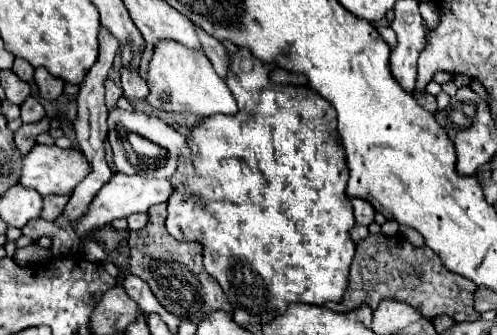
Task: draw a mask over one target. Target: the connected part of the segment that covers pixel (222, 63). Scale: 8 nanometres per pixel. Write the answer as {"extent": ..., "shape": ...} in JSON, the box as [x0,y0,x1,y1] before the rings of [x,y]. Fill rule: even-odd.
{"extent":[198,28,230,78],"shape":[[[198,28],[198,36],[200,36],[200,42],[202,42],[202,46],[204,46],[204,52],[206,52],[208,60],[212,62],[216,74],[218,74],[220,78],[226,78],[226,76],[228,76],[228,70],[230,70],[230,54],[228,54],[228,50],[224,48],[222,42],[214,40],[214,38],[208,36],[206,32],[202,32],[200,28]]]}

